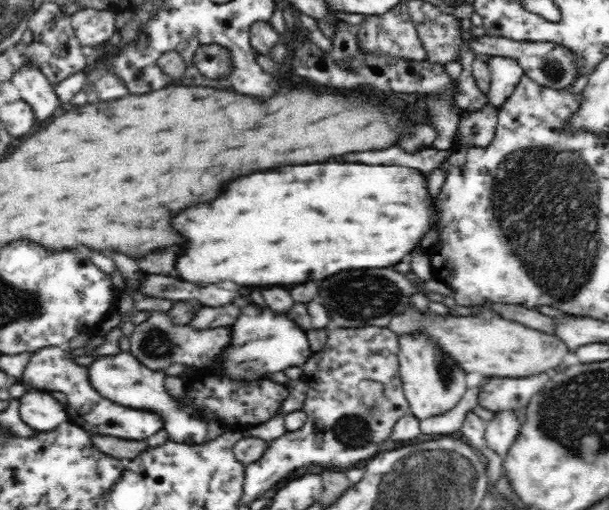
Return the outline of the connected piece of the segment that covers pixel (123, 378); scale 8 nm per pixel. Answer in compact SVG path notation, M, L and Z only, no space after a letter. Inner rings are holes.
M122 351L116 356L103 356L88 367L92 386L105 396L122 406L154 410L158 412L165 422L166 432L170 441L179 443L202 444L207 440L208 424L202 420L196 420L186 414L178 406L178 402L168 394L164 387L164 379L167 377L164 370L154 370L144 366L131 352Z

